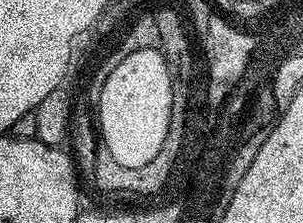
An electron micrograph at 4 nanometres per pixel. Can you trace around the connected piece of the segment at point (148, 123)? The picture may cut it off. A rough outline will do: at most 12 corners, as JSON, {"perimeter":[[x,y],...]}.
{"perimeter":[[158,50],[122,59],[100,92],[110,155],[141,165],[168,138]]}

